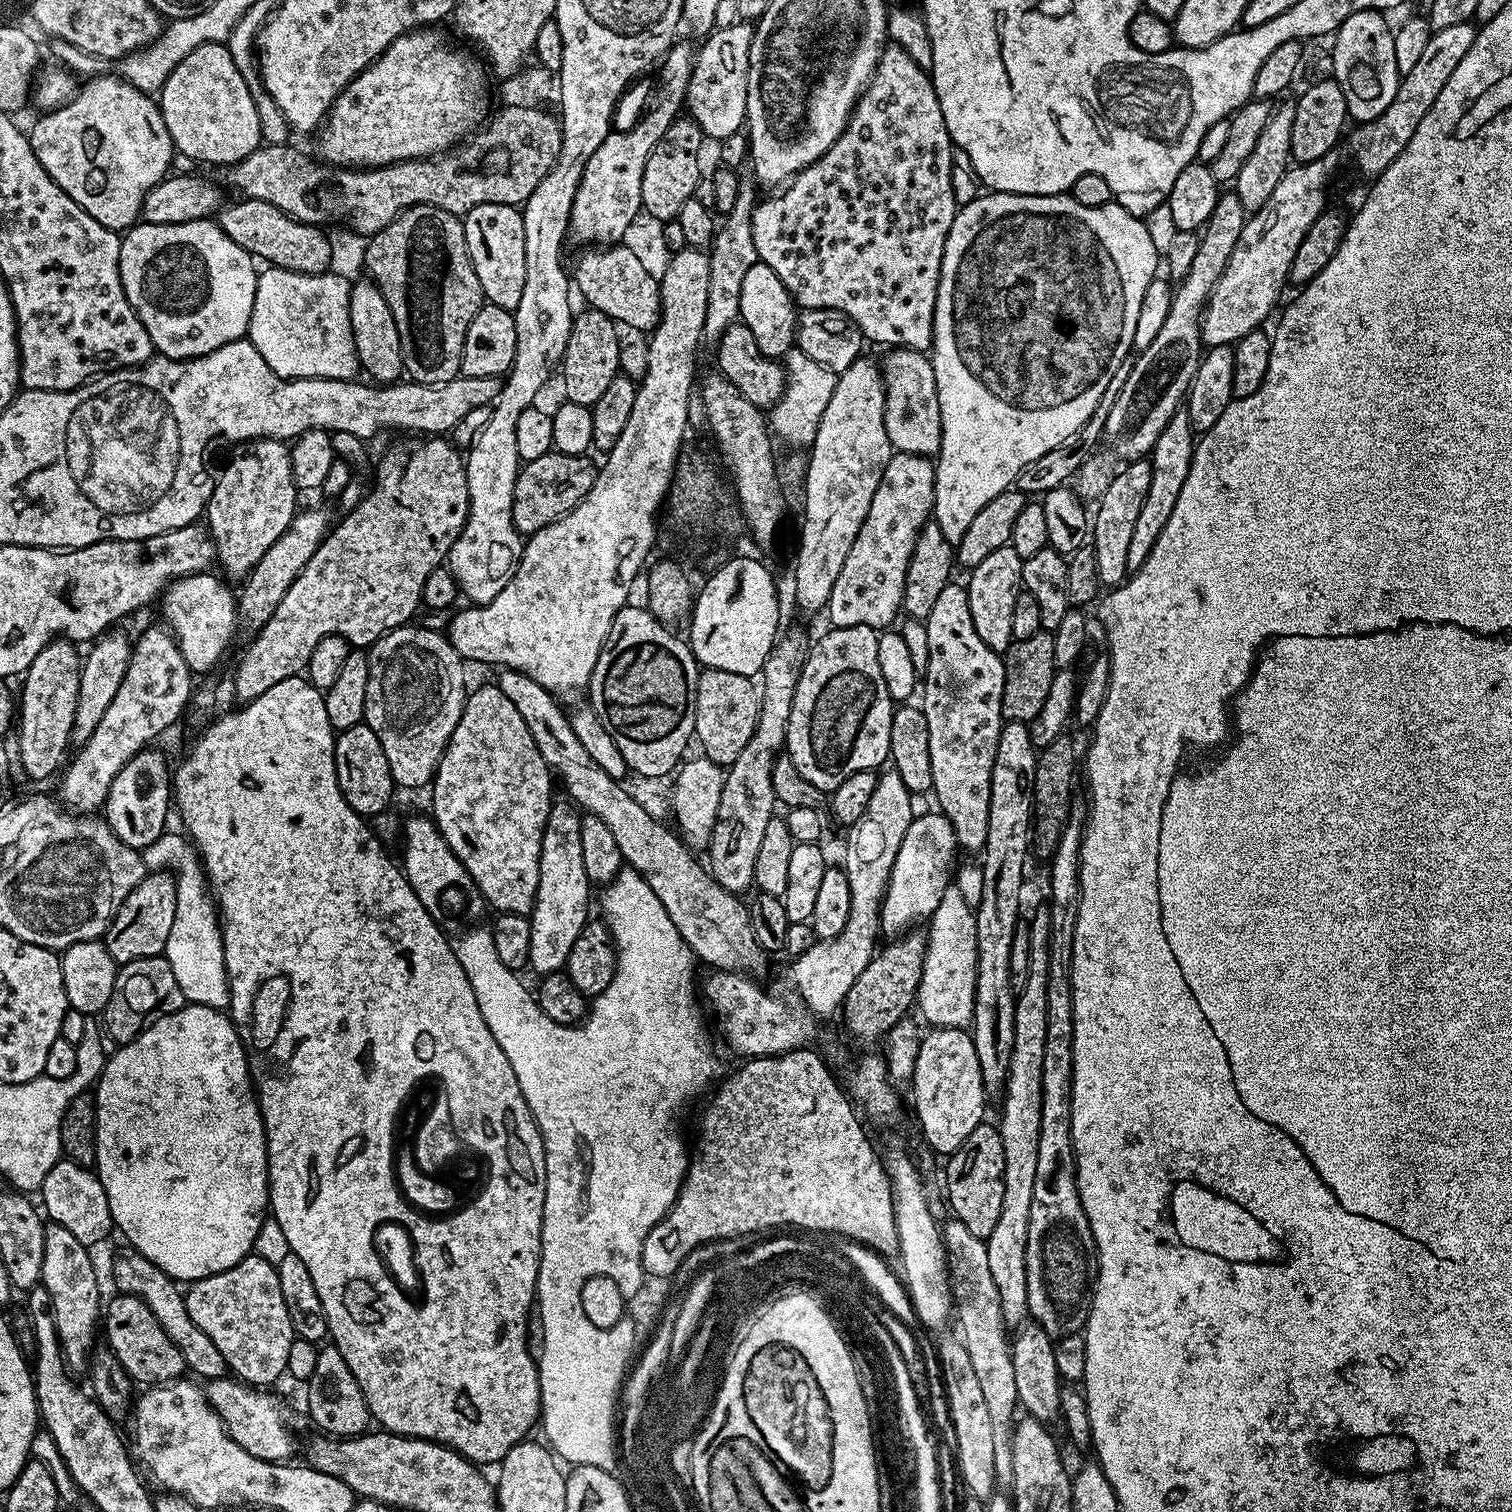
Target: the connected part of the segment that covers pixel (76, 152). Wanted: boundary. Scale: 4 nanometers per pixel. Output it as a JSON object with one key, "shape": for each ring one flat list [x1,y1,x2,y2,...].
{"shape":[[116,74,93,76,79,85,72,99,60,108,45,112,40,121,30,128,32,149,42,162,46,174,54,178,94,222,102,222,102,226,111,232,123,234,141,219,144,211,144,199,158,182,169,175,174,157,170,130,166,130,166,122,160,113,160,105,149,93,138,90,135,86,120,80]]}

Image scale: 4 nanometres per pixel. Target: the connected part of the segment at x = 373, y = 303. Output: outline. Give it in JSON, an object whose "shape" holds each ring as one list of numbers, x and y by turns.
{"shape":[[371,279,355,281,350,290,350,326,354,334,356,357,360,359,361,369,369,372,373,381,387,386,401,379,404,372,402,346,398,338,398,326,394,322,394,314,390,314,390,306,386,306,386,298,382,298,380,288]]}

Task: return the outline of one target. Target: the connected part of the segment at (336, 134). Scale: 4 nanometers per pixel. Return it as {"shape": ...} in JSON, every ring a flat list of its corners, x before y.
{"shape":[[413,30,407,36,399,36,366,71,359,72,345,88,340,89,339,98,332,101,332,108,328,111,328,115,318,132,321,156,319,159,321,161,332,166,351,166,353,169,363,170,365,168,381,168,384,164,395,164,397,160,419,160,429,155,428,148,436,148,432,150,455,148,461,140,475,132,478,126,483,125,489,119,489,73,486,71,485,65,479,59,476,61,464,48,448,48,443,34,436,31,440,30]]}

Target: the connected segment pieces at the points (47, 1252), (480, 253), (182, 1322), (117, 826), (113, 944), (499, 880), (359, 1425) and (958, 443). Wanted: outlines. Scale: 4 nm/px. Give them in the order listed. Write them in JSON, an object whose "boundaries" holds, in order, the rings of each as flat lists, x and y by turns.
{"boundaries":[[[45,1223,40,1284,50,1294,50,1307,60,1339,60,1351,67,1371,72,1374,83,1373,87,1369,97,1343,98,1325,102,1320,100,1280,96,1277,96,1268,92,1265,92,1256,88,1252,91,1252,89,1245,78,1242,78,1238,74,1238,66,1226]],[[483,204,474,206,474,210,467,212,462,219,466,246,474,266,474,274,478,274,478,282,484,291,485,301,515,313,518,301,522,298,522,286,526,286,526,238,522,230,521,209,511,204]],[[131,1255,120,1256,112,1264,112,1276,116,1279,117,1286,120,1287,117,1289,123,1295,137,1296,142,1302,146,1302,146,1306,150,1306,154,1318,158,1318,162,1330,166,1330,170,1342,174,1342,174,1346,178,1346,184,1359,184,1367,189,1373,193,1372,193,1374,191,1373,193,1377,201,1376,201,1378,196,1378,204,1382,221,1379,226,1372,222,1354,218,1354,218,1346,214,1346,214,1342,210,1342,210,1338,206,1338,206,1334,202,1334,202,1330,198,1330,194,1318,190,1318,184,1305,185,1293,176,1289,179,1288,177,1281,164,1273,158,1266,154,1266,154,1262,150,1262,145,1256]],[[147,748,137,754,118,772,114,782,111,783,110,793,107,795,107,802,104,804,104,819,110,826,113,837,121,844,130,846,132,849,141,852,150,846,157,838,166,832,166,820,172,806,172,791,170,766,168,768,163,754]],[[149,871,138,882,138,886,128,895,126,902,116,911,112,925,102,937,110,958,117,966,129,964,138,958,150,958,163,953,166,938,174,927,176,909,176,877,171,871]],[[495,683,484,684,473,692,471,689,458,726,448,739,436,775,432,777,430,816,446,838,450,850,454,850,462,866,466,866,481,897,485,901,488,899,497,908,497,913,528,916,532,911,538,890,542,834,554,803,552,780,554,784,553,773,542,754,538,754,538,746,534,746,534,738,514,702,510,702]],[[334,1346,321,1347,318,1351,318,1366,306,1382,308,1388,308,1412,321,1433,337,1438,361,1435,369,1427,370,1417,362,1390,346,1366,346,1358]],[[989,191,988,196,983,194,977,195,975,198,969,199,968,204,957,211,954,222,950,226,950,234,946,234,946,250,942,254,942,270,938,278,938,298,934,306,934,322,932,323,932,346,930,349,930,359,932,361,932,369,934,370,934,382,936,383,936,393,938,394,938,406,942,414,942,442,940,443,940,451,935,457,936,465,936,481,934,482,934,523,942,530,942,535,946,537,946,542,950,542,954,546,962,542,962,537,966,535,966,526,970,526,970,522,974,522,978,510,982,510,982,506,986,506,986,502,998,498,998,494,1009,491,1015,485,1018,474,1026,466,1030,466,1030,462,1034,462,1034,458,1042,458,1042,454,1046,454,1046,450,1054,450,1060,444,1073,439,1077,432,1082,430,1082,426,1086,426,1086,422,1090,418,1090,414,1094,414,1094,410,1098,406,1098,402,1105,399,1109,394,1108,387,1112,384,1112,379,1116,376,1116,371,1120,367,1125,367,1126,361,1129,359,1128,352,1133,351,1132,343,1134,342,1134,326,1138,322,1138,310,1142,310,1142,298,1146,295,1146,286,1150,286,1150,282,1157,275,1156,259,1158,253,1154,242,1150,242,1150,234,1146,230,1144,220,1138,216,1131,216,1129,212,1115,202,1103,204,1102,206,1082,206,1082,202,1078,202,1071,194,1061,194,1058,196,1019,196,1018,194,1010,194,1009,192,993,192]]]}

